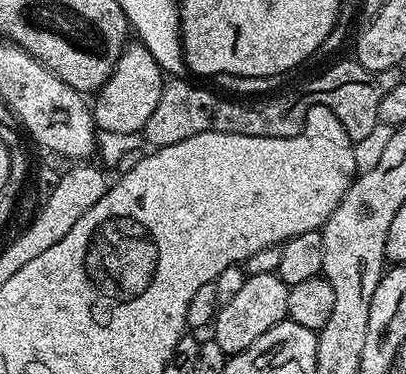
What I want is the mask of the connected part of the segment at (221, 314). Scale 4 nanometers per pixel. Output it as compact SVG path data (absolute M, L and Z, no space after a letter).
M274 272L271 274L248 274L245 277L242 288L230 300L230 304L220 306L217 309L214 319L214 340L218 344L218 348L222 348L222 352L226 355L237 354L246 348L250 348L250 344L254 344L254 340L258 340L258 336L262 336L262 332L270 332L270 328L274 328L274 324L285 321L288 318L288 286Z

